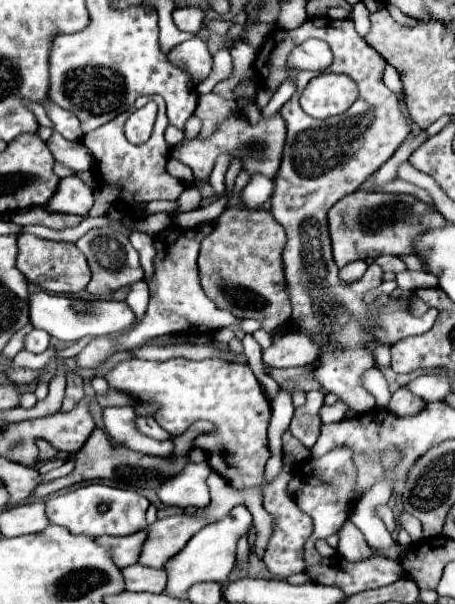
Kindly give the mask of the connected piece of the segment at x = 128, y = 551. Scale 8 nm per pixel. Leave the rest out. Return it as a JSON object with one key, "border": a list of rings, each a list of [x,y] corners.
{"border":[[[146,529],[132,533],[132,535],[124,535],[124,537],[104,535],[104,537],[98,537],[98,543],[102,543],[104,547],[110,547],[112,555],[114,555],[114,563],[118,563],[118,567],[124,569],[124,567],[138,563],[146,535],[148,535]]]}

